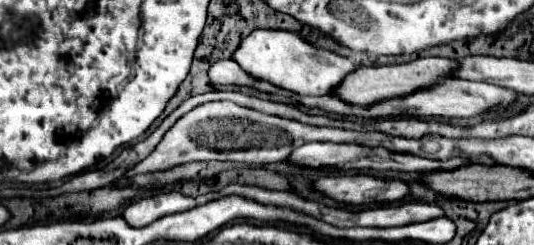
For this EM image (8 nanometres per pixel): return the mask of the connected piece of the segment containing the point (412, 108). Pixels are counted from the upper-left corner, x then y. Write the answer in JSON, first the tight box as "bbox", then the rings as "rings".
{"bbox":[299,79,515,119],"rings":[[[449,79],[449,81],[437,81],[437,85],[431,85],[429,89],[417,89],[417,93],[409,93],[409,97],[393,97],[389,101],[381,101],[381,105],[369,105],[369,109],[365,109],[365,105],[345,105],[345,101],[341,101],[341,97],[329,97],[329,95],[321,95],[321,97],[299,97],[299,103],[307,105],[307,107],[319,107],[323,111],[329,113],[337,113],[337,115],[355,115],[355,117],[365,117],[365,119],[373,119],[373,117],[393,117],[393,115],[443,115],[443,117],[473,117],[479,113],[485,113],[489,109],[495,111],[503,111],[505,107],[509,107],[515,101],[513,91],[497,87],[497,85],[489,85],[489,83],[473,83],[473,81],[461,81],[461,79]]]}

